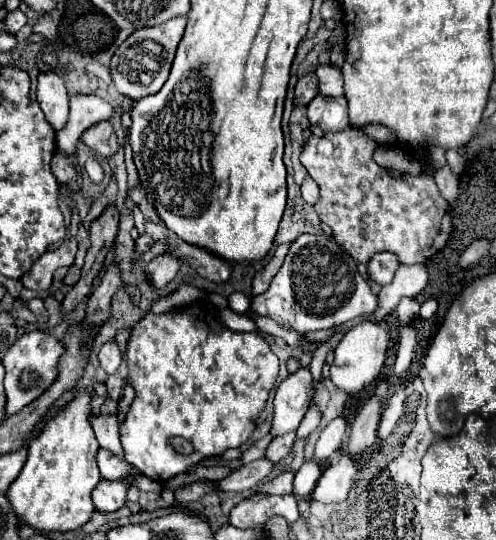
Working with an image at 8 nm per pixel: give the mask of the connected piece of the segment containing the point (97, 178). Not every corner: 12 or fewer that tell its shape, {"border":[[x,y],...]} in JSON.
{"border":[[94,157],[84,169],[95,183],[103,180],[103,169]]}

